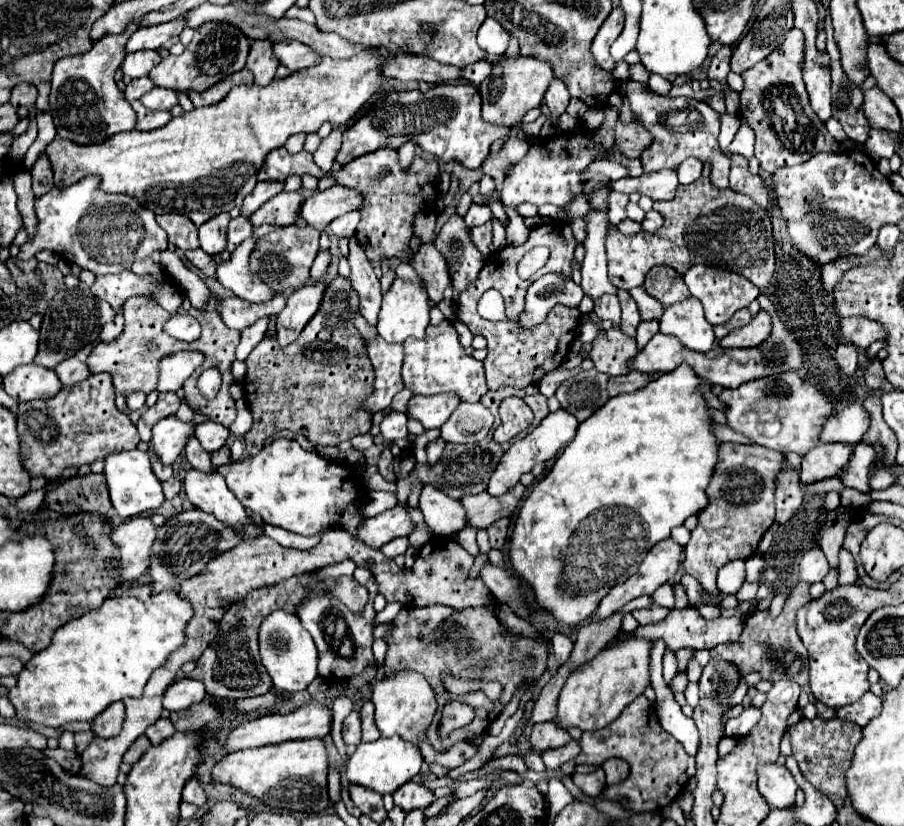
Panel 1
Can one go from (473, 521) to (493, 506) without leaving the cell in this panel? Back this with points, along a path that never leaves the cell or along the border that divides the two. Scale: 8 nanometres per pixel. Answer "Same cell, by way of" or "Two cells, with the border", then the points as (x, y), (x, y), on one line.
Same cell, by way of (483, 516)

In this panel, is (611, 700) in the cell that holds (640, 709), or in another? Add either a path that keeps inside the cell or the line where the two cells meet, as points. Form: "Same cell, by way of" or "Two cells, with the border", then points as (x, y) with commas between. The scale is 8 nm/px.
Two cells, with the border (583, 732), (594, 732), (598, 729), (603, 729), (608, 723), (617, 719), (620, 713), (632, 701), (636, 700), (636, 697), (643, 695)

